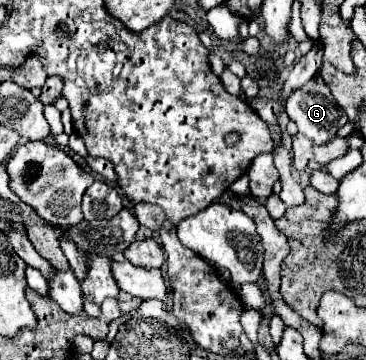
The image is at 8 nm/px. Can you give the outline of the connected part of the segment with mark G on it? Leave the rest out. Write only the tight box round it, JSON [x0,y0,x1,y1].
[286,81,348,145]

